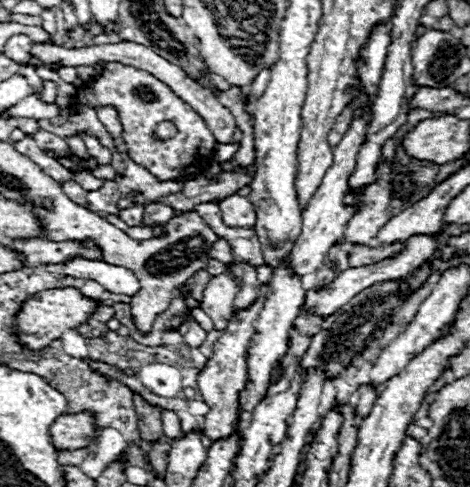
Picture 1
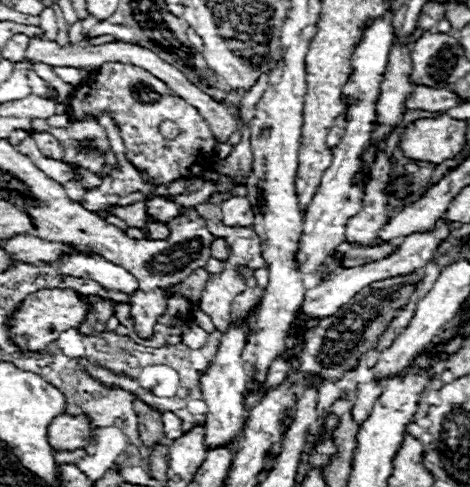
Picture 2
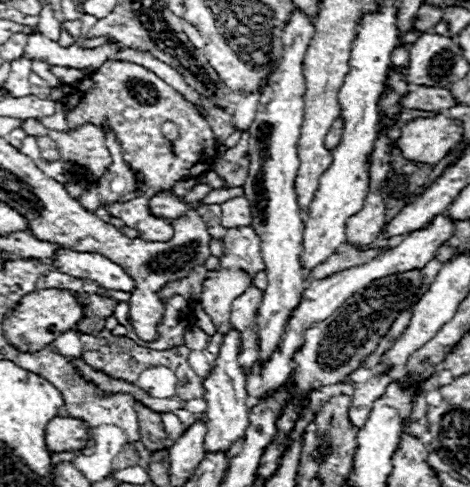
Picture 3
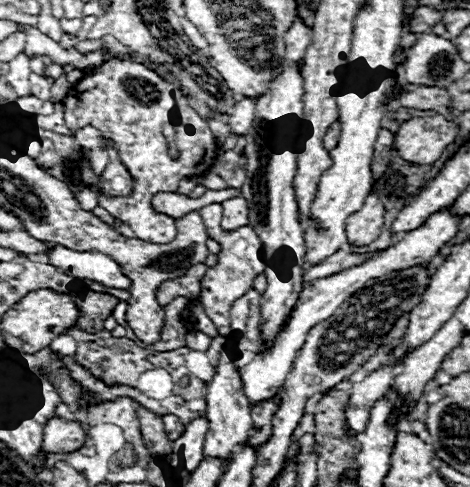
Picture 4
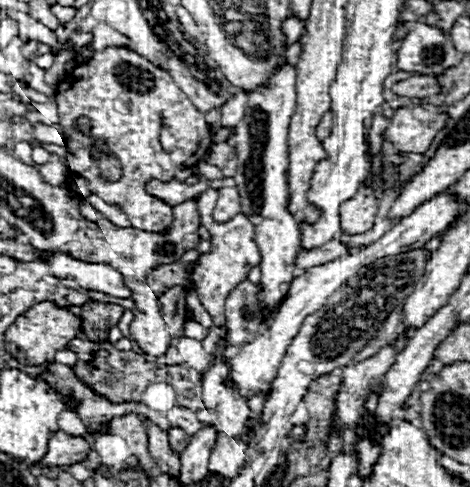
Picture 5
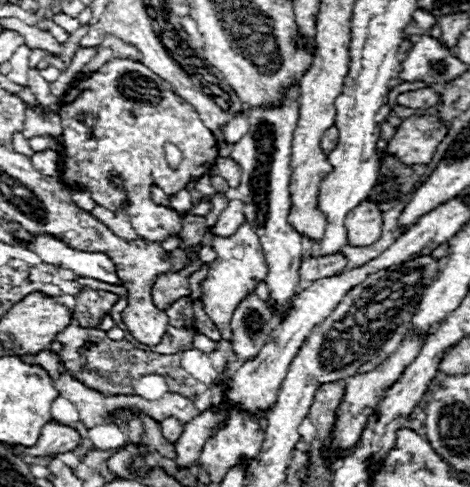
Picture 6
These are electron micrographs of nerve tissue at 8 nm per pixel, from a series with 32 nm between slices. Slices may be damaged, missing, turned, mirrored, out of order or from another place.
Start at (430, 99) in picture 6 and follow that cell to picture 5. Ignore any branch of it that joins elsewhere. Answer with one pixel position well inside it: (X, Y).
(420, 86)

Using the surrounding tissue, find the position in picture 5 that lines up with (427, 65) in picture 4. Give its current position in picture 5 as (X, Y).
(421, 53)

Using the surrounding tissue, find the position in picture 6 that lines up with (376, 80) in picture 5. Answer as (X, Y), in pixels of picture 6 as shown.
(382, 92)

